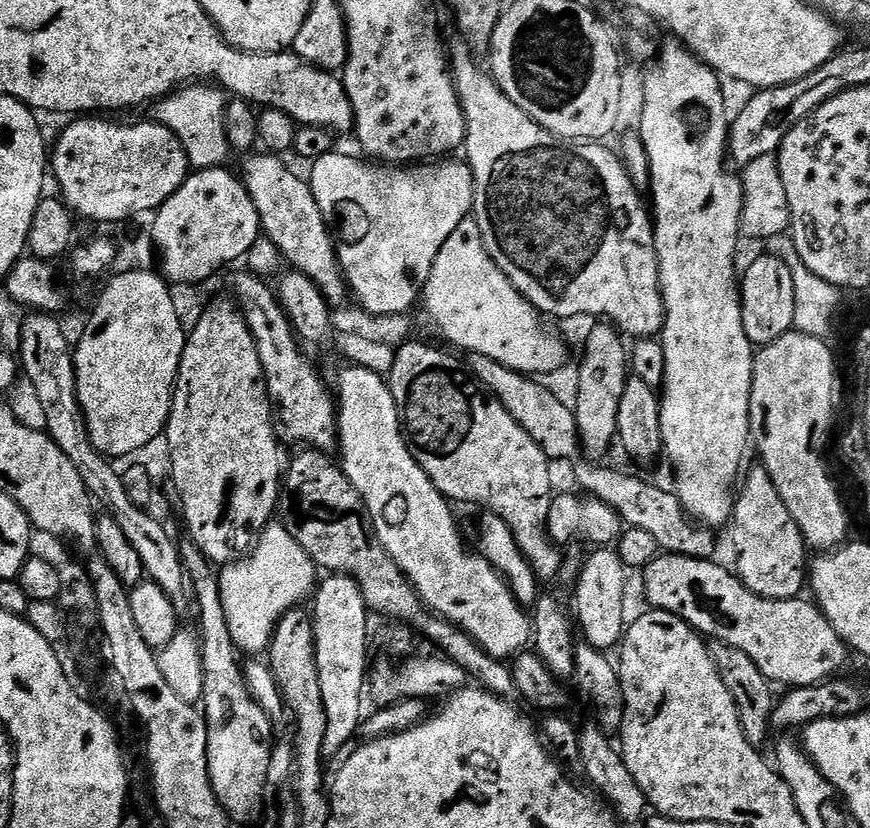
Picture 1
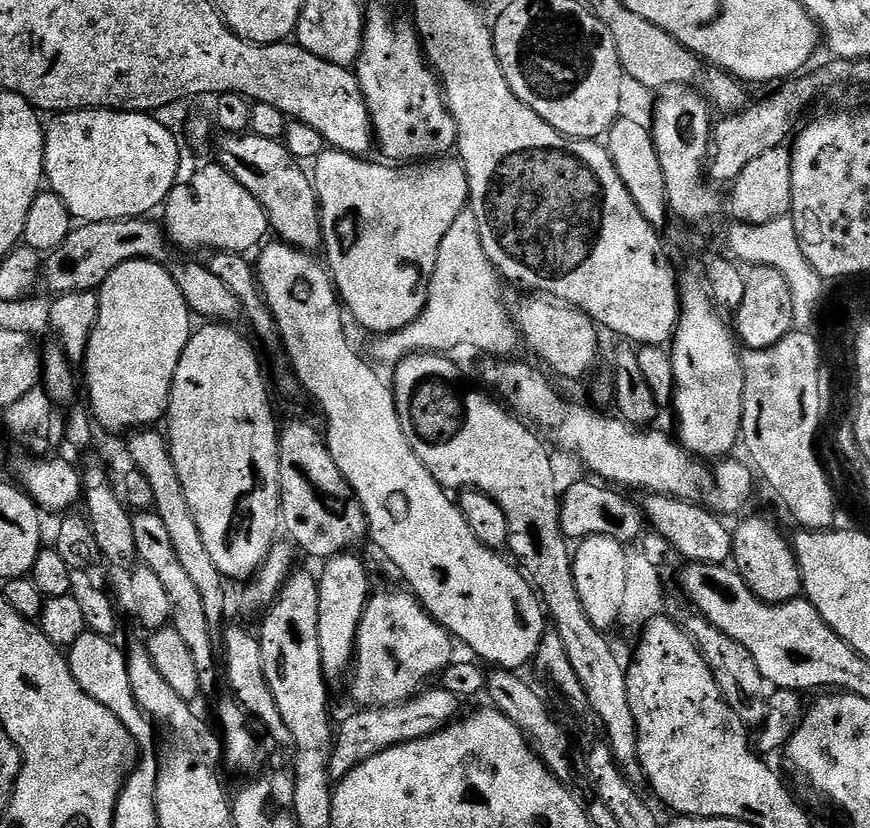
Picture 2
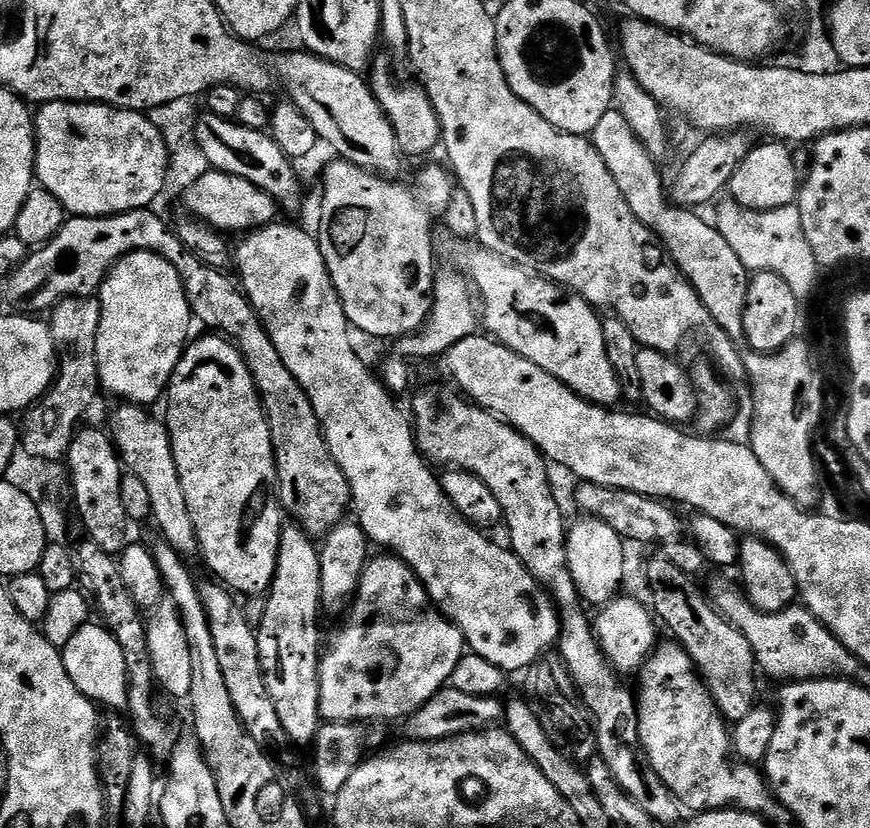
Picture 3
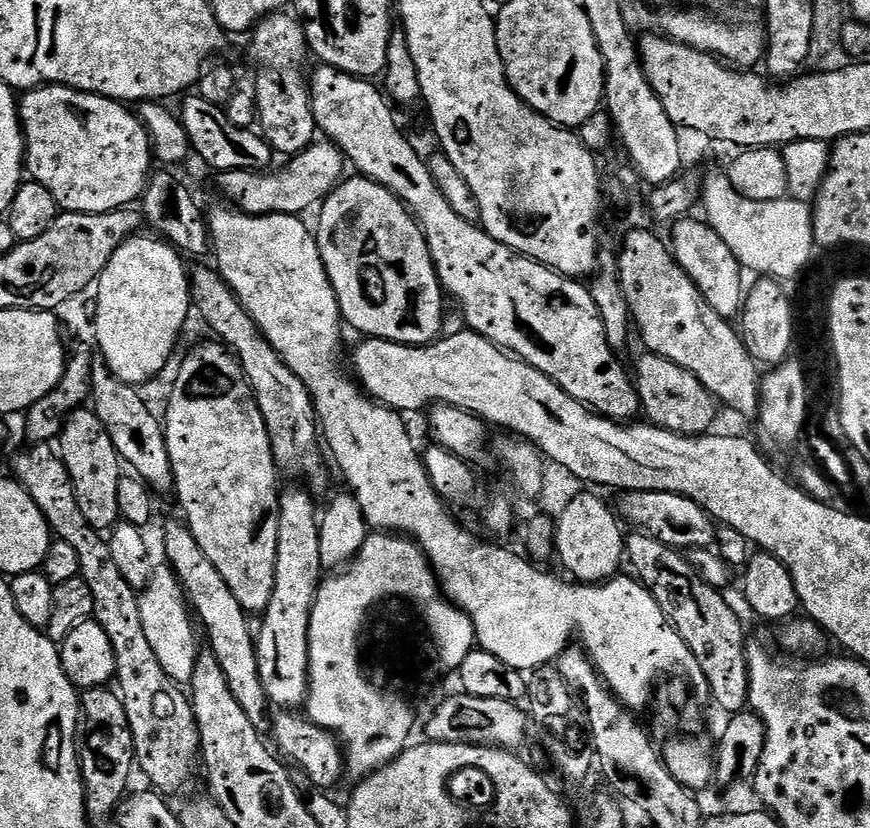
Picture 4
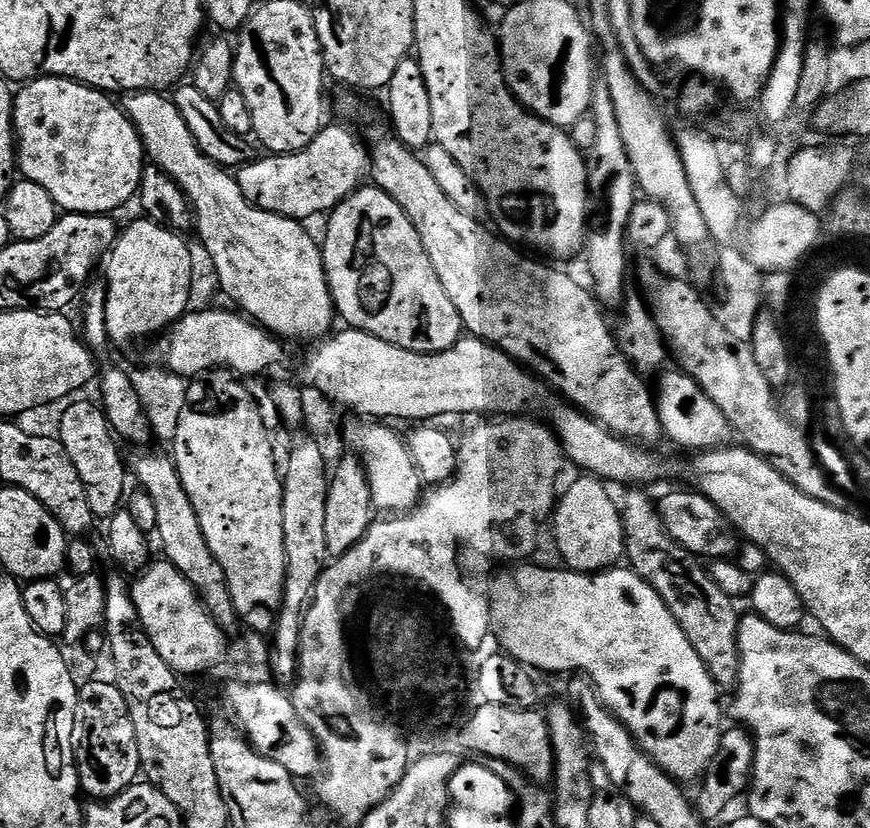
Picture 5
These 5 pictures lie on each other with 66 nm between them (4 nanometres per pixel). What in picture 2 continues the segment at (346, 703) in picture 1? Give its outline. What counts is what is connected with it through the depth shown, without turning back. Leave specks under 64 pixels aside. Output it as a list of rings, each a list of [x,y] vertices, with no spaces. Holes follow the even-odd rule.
[[[345,550],[337,555],[328,557],[323,561],[321,572],[318,572],[318,647],[322,650],[322,670],[324,671],[324,679],[329,682],[335,682],[349,675],[352,661],[356,654],[356,635],[358,634],[358,626],[362,622],[362,614],[368,605],[368,597],[370,595],[370,587],[368,588],[368,568],[355,556],[355,551]]]

